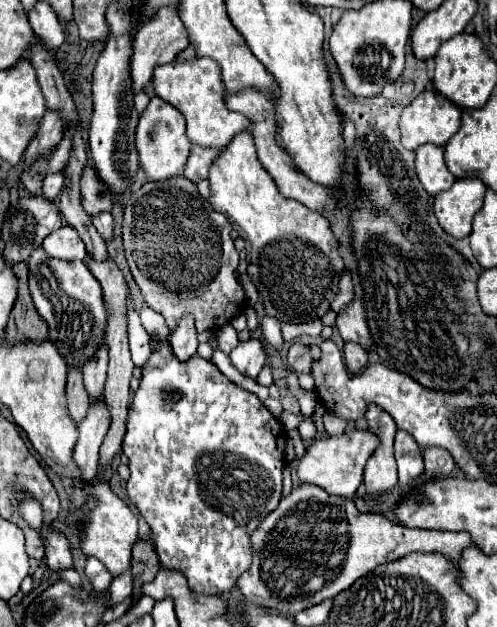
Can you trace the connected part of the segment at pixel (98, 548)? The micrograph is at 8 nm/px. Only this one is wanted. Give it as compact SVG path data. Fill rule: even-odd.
M78 484L70 494L70 508L66 514L66 524L74 526L80 536L80 552L84 556L96 556L112 576L118 576L124 570L130 570L132 546L138 538L138 520L132 510L110 490L108 484ZM86 498L94 498L98 504L94 508L84 508Z

